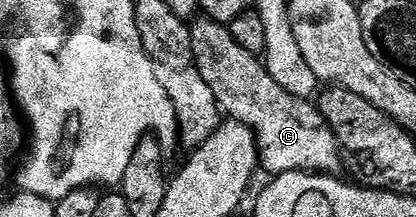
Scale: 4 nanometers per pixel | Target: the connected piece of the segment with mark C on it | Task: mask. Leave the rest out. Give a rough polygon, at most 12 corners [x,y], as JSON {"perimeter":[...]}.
{"perimeter":[[196,19],[202,79],[268,175],[341,171],[334,131],[228,26]]}

